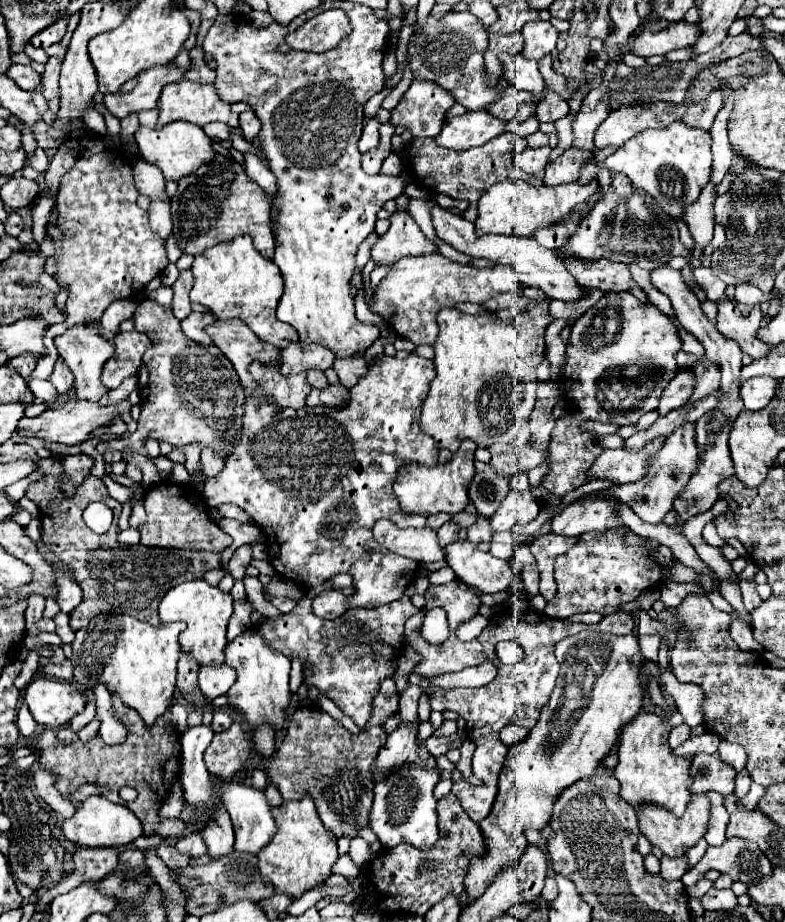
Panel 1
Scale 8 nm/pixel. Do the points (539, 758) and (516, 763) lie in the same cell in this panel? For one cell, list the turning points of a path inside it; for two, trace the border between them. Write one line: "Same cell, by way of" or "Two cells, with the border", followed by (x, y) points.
Same cell, by way of (527, 759)

